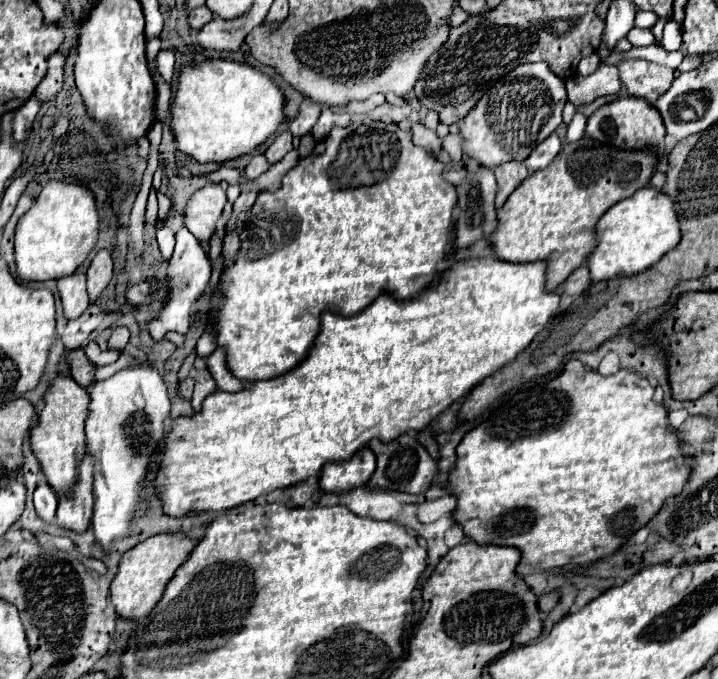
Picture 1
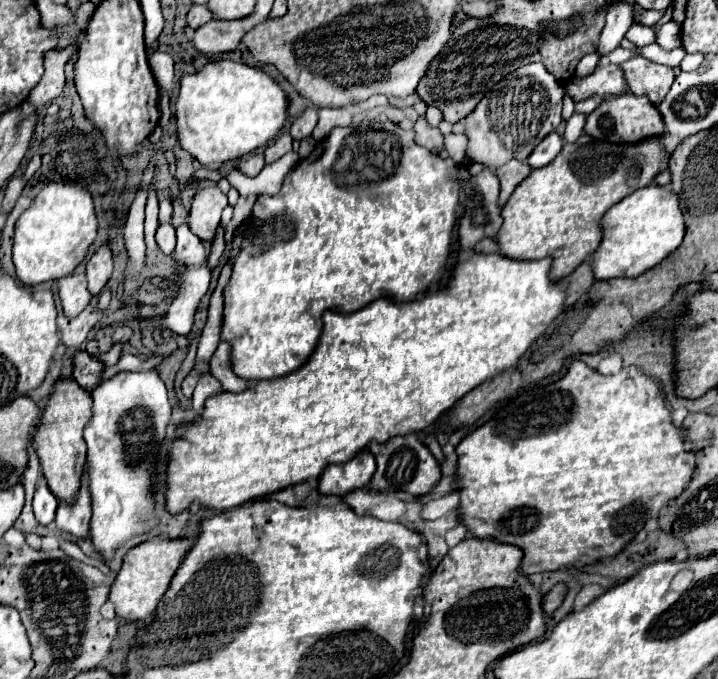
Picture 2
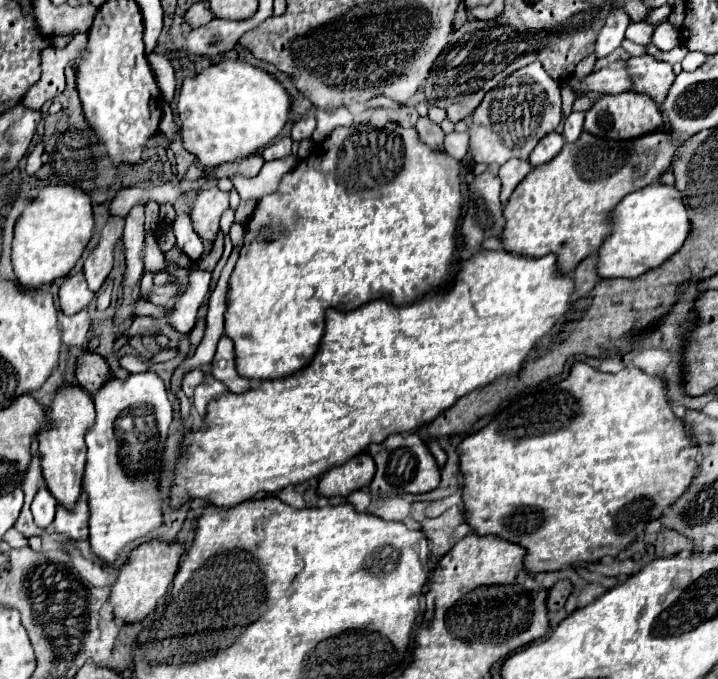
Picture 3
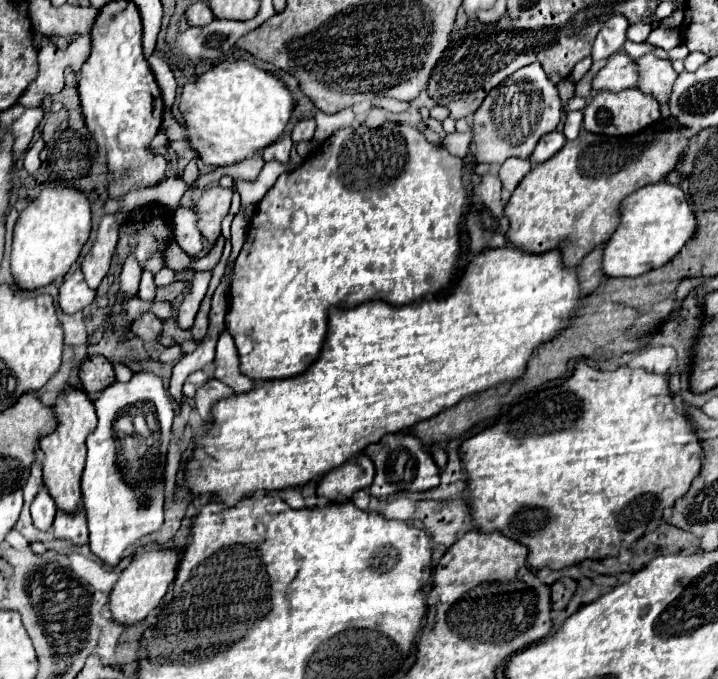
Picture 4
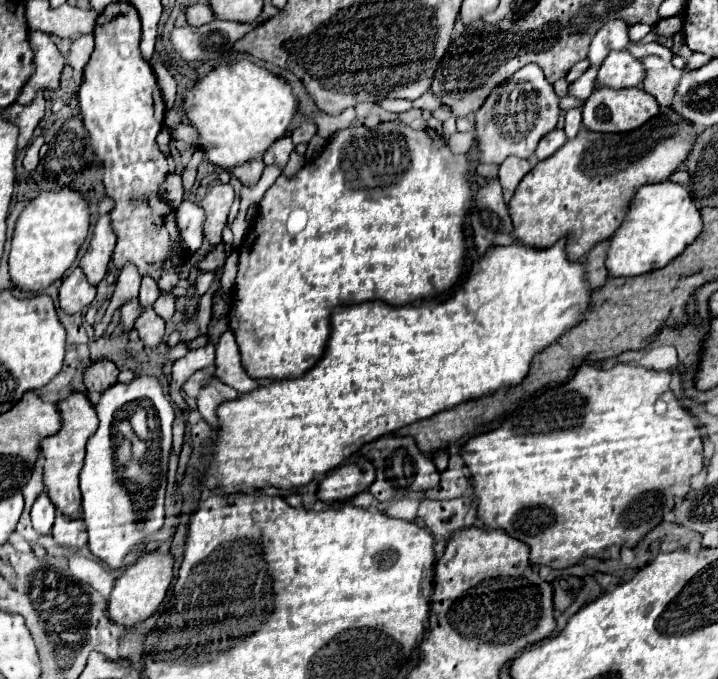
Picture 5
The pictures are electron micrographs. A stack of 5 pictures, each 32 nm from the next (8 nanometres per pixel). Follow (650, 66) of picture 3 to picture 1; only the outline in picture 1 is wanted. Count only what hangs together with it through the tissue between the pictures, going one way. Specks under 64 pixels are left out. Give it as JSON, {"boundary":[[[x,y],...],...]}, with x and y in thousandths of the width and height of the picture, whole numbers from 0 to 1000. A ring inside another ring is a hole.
{"boundary":[[[877,85],[861,94],[864,118],[875,130],[877,141],[900,144],[911,153],[936,124],[939,103],[930,97],[919,97],[894,85]]]}

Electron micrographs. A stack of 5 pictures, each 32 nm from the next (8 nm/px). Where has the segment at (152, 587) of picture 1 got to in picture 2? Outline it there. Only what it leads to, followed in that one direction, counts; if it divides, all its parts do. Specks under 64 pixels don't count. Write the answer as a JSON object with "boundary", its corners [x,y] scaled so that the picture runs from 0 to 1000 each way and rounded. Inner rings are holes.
{"boundary":[[[209,792],[198,801],[192,801],[189,807],[184,807],[175,822],[173,831],[156,860],[153,869],[153,887],[159,887],[162,892],[162,907],[170,913],[201,913],[206,904],[214,901],[214,895],[220,892],[220,884],[231,875],[237,854],[242,851],[245,837],[251,834],[251,825],[256,822],[256,816],[265,810],[265,798],[262,795],[234,795],[234,792]]]}

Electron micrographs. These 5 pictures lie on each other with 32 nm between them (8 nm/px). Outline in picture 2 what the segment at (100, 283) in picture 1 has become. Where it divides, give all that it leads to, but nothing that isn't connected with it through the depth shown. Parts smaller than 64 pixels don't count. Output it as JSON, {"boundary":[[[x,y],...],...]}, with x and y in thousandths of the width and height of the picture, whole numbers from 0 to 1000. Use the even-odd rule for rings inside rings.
{"boundary":[[[148,353],[120,386],[120,409],[123,409],[123,427],[128,436],[136,436],[145,418],[150,415],[156,404],[156,368],[153,368],[156,353]]]}

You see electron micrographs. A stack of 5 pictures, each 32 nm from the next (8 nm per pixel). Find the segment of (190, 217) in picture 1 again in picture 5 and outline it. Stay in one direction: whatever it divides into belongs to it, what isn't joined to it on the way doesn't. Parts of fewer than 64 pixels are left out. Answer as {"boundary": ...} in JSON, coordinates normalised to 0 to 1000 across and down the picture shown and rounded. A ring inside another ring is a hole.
{"boundary":[[[304,268],[292,277],[287,292],[281,295],[281,303],[287,309],[287,327],[284,327],[284,348],[295,362],[309,356],[309,339],[315,333],[315,321],[320,312],[320,303],[329,292],[329,283],[323,271]]]}

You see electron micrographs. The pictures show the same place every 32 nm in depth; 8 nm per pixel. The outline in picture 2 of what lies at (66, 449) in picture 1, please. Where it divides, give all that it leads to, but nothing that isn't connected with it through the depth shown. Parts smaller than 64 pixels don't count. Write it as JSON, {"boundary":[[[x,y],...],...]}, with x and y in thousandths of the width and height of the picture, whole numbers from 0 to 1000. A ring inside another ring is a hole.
{"boundary":[[[84,560],[70,583],[67,598],[58,610],[58,624],[50,630],[47,651],[50,666],[56,672],[58,695],[67,710],[72,728],[81,736],[100,742],[114,707],[114,692],[120,683],[120,654],[117,654],[117,630],[128,616],[128,586],[125,580],[109,568],[103,560]]]}

